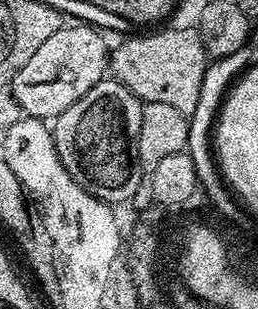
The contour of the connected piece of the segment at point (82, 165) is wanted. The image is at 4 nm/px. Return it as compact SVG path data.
M104 78L97 82L97 86L93 86L93 90L89 90L81 98L77 98L77 102L73 102L73 106L69 106L69 110L65 110L53 120L57 154L61 158L65 170L69 170L71 177L86 192L93 194L98 200L107 201L112 206L119 206L122 200L130 201L145 173L137 154L137 134L141 130L142 109L141 101L124 84L120 84L114 78Z

